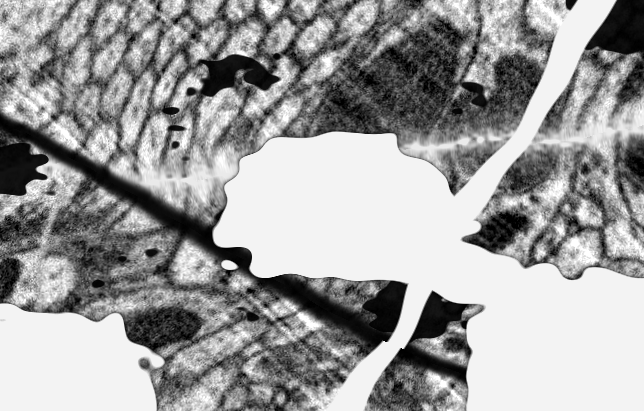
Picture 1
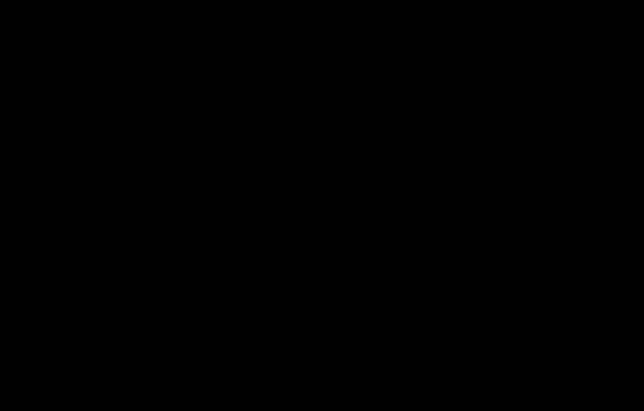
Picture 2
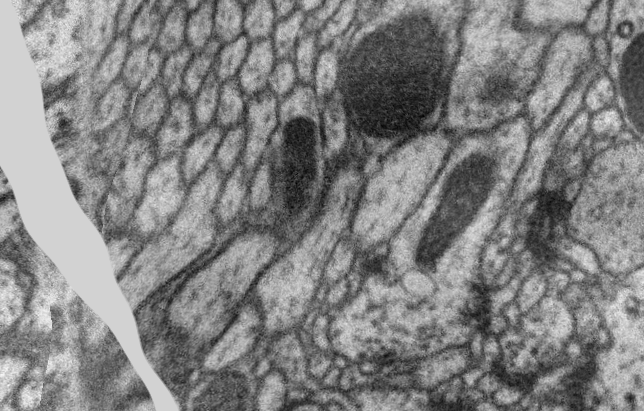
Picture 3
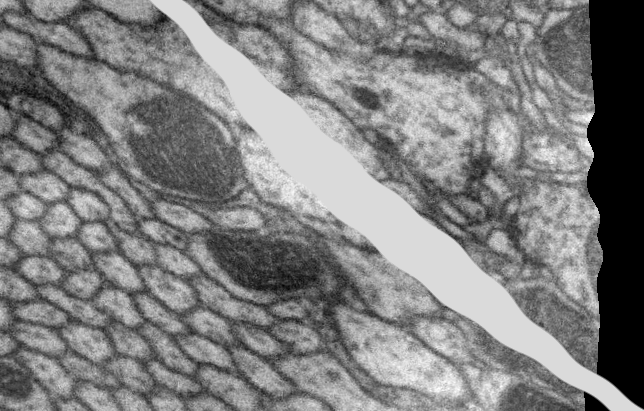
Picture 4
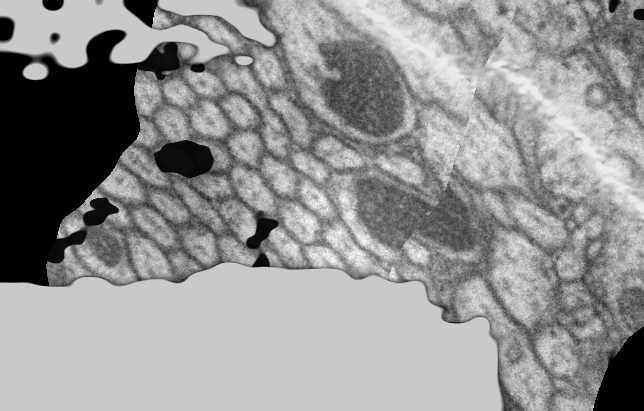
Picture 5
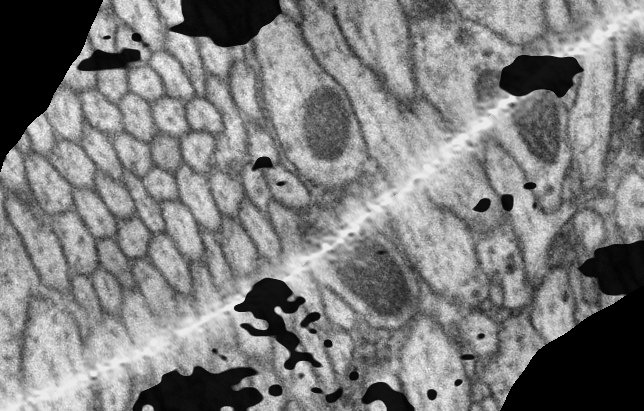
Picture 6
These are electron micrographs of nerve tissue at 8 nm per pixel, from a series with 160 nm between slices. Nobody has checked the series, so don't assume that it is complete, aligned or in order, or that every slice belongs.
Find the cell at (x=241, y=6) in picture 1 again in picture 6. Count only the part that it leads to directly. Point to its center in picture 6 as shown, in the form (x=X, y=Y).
(x=195, y=189)

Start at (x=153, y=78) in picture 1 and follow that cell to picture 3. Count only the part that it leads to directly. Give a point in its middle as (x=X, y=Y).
(x=179, y=130)

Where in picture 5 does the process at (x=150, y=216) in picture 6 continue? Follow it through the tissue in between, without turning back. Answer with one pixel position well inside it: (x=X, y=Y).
(x=204, y=209)

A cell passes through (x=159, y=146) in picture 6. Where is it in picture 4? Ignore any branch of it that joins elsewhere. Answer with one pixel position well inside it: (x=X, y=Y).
(x=70, y=251)

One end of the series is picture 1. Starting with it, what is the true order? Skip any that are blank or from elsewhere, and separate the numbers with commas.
1, 3, 4, 5, 6

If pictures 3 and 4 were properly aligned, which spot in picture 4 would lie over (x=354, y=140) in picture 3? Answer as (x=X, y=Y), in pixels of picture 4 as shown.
(x=222, y=197)

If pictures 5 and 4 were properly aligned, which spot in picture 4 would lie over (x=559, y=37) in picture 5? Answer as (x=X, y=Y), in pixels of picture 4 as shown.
(x=416, y=49)

